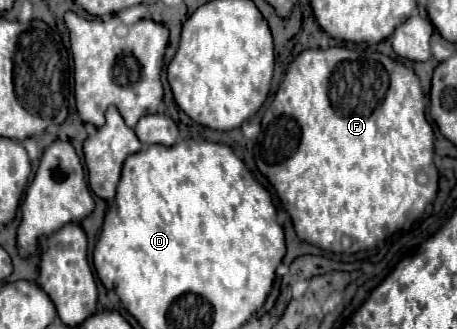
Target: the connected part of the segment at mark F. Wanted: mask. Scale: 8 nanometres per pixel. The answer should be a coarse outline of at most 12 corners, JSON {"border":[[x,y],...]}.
{"border":[[346,47],[288,67],[256,167],[320,249],[436,197],[414,69]]}

